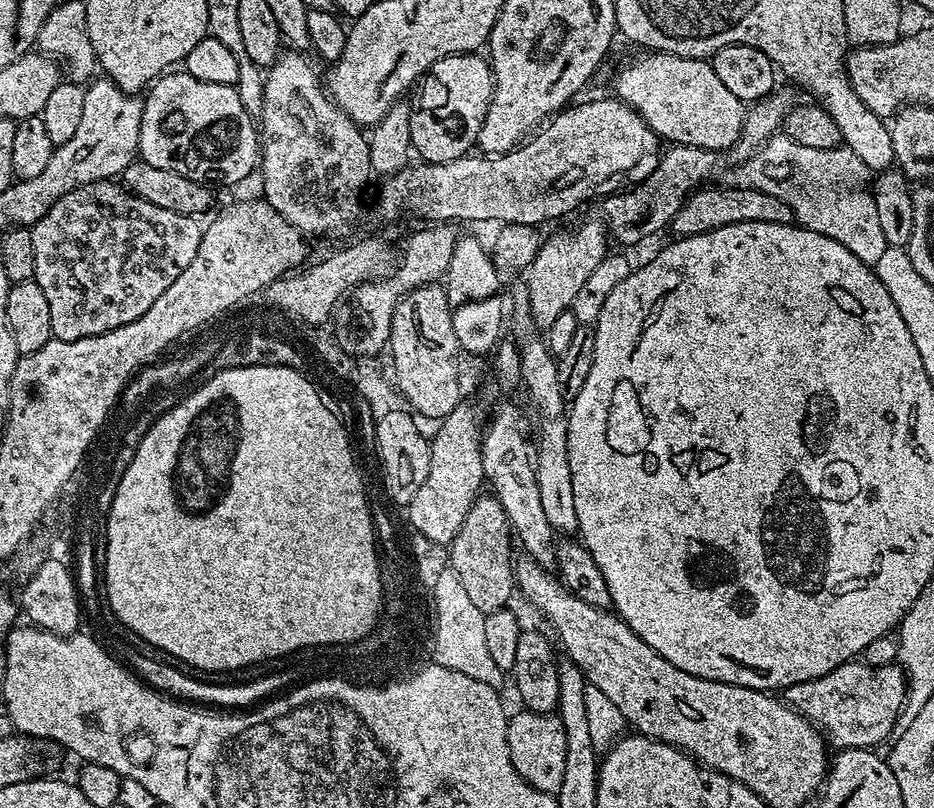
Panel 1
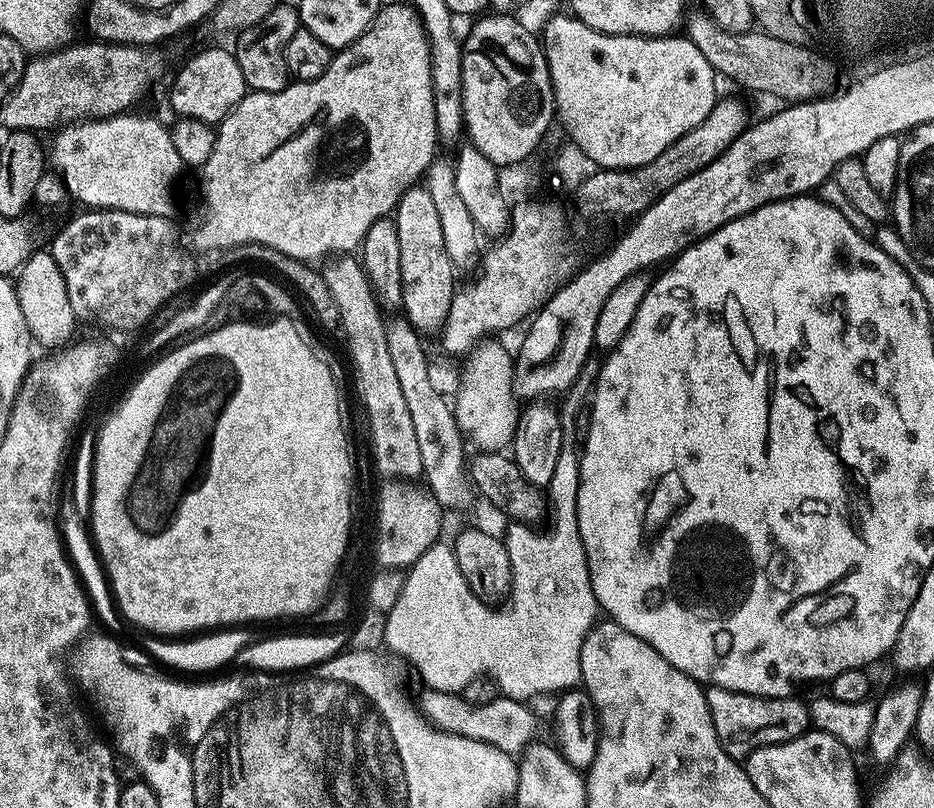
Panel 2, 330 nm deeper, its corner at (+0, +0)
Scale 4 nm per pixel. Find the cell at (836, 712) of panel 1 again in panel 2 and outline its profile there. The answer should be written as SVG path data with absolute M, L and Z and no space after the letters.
M709 687L706 691L706 702L710 706L710 718L714 722L718 742L722 742L722 750L726 750L726 754L739 761L743 761L754 750L790 742L809 731L808 704L796 699L787 696L751 696L745 692L731 692L725 688L714 687Z

